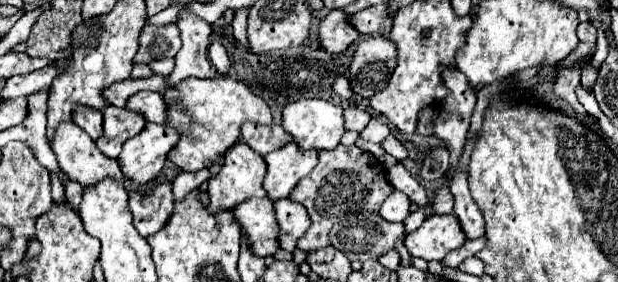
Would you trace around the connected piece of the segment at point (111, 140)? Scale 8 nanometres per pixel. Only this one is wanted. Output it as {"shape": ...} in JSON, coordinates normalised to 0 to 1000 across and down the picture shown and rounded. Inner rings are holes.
{"shape":[[[173,379],[167,408],[170,408],[167,415],[167,493],[157,493],[154,507],[170,553],[188,564],[196,543],[202,493],[218,486],[235,450],[235,422],[231,408],[218,394],[193,387],[193,379]]]}

